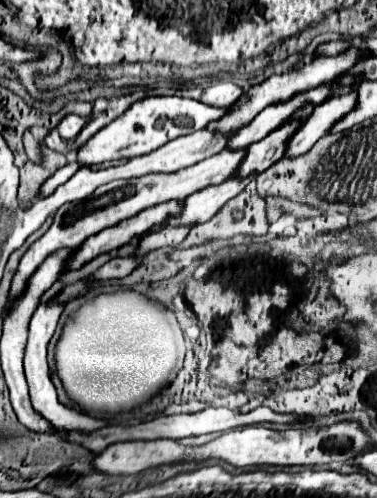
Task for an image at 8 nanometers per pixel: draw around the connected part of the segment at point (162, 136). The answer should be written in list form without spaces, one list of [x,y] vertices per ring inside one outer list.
[[[147,96],[143,100],[137,100],[119,118],[115,118],[111,124],[107,124],[95,136],[91,136],[89,142],[79,148],[77,160],[57,170],[53,178],[45,182],[45,186],[41,188],[41,196],[49,196],[59,184],[65,184],[77,172],[77,166],[93,166],[107,160],[121,160],[121,158],[135,158],[141,154],[149,154],[159,146],[167,144],[169,140],[193,134],[205,128],[209,122],[223,118],[229,112],[231,108],[215,108],[215,106],[207,106],[203,102],[179,98],[179,96]]]

